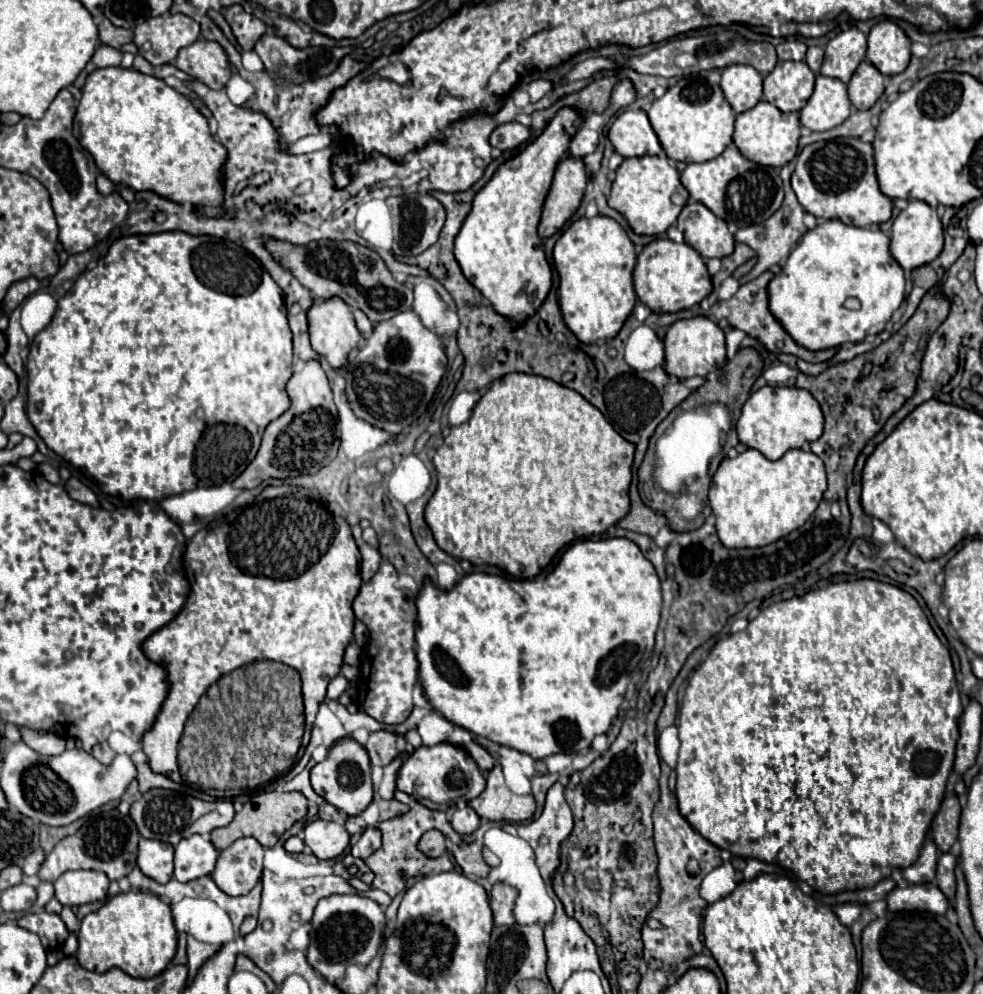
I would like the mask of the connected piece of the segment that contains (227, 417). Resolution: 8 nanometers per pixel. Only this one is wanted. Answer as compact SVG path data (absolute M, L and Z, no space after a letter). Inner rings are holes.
M160 232L150 236L122 236L92 272L84 272L70 292L58 300L52 322L34 336L28 354L28 418L50 450L74 468L88 472L100 488L124 500L164 500L200 486L232 482L254 460L264 428L290 408L286 382L292 376L292 332L280 286L260 260L230 240L210 240L184 232ZM108 474L140 474L138 482L108 482Z

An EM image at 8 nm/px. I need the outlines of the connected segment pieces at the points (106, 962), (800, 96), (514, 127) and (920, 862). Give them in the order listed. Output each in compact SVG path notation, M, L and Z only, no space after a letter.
M122 892L100 910L84 916L78 932L76 958L80 966L92 972L120 968L134 978L158 976L176 954L176 928L170 906L150 892Z
M778 62L764 78L764 96L782 112L798 112L812 96L814 80L806 62Z
M508 122L492 132L490 144L500 150L514 150L524 142L528 142L528 138L530 138L530 128L522 126L520 122Z
M926 842L920 858L902 870L902 876L906 878L906 882L910 884L924 884L924 882L932 882L936 876L936 862L938 862L938 850L934 842Z

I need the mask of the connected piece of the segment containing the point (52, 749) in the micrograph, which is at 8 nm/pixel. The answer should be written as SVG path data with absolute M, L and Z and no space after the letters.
M26 726L18 728L22 734L22 740L36 752L44 754L44 756L58 756L64 752L64 738L56 736L56 734L40 734L36 730L30 730Z

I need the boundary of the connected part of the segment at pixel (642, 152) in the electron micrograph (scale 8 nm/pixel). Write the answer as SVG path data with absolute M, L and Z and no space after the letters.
M624 110L608 130L608 140L614 150L624 156L646 156L660 154L662 146L652 130L652 124L644 110Z

